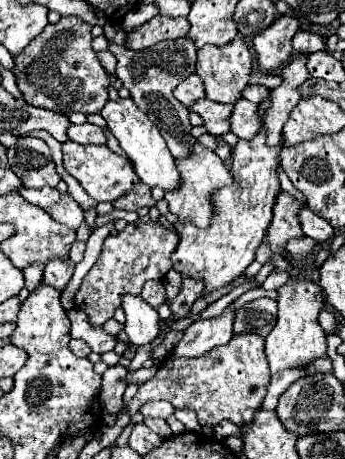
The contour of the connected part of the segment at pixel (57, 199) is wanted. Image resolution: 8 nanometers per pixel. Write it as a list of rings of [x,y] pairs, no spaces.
[[[21,187],[21,195],[25,197],[25,201],[45,209],[53,221],[63,223],[69,229],[79,229],[85,219],[81,207],[67,193],[59,193],[57,189],[43,187],[43,189],[33,191],[33,189]]]

